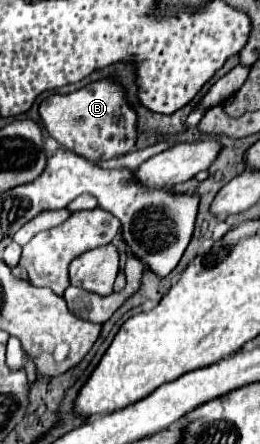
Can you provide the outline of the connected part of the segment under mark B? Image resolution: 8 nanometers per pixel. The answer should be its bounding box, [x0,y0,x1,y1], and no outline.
[40,80,136,162]

